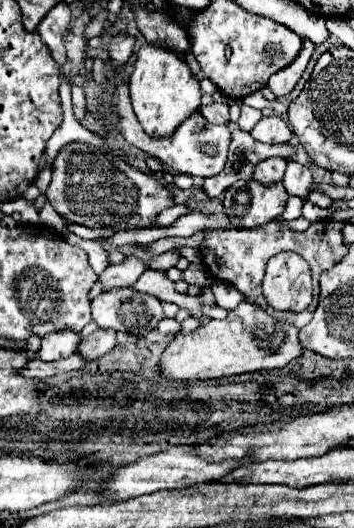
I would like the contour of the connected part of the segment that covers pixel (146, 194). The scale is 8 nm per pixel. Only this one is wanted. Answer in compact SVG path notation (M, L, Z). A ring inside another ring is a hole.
M79 142L67 144L59 150L53 162L53 178L47 188L47 198L55 212L59 212L63 218L89 228L109 228L113 232L155 228L157 216L175 206L173 194L159 180L135 170L105 150ZM79 216L93 218L87 222L87 218Z

